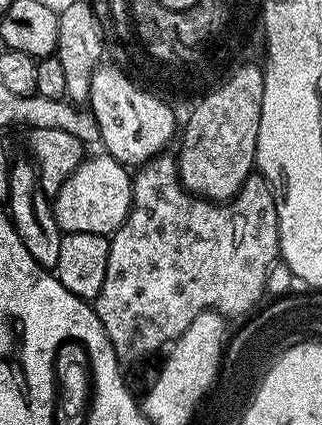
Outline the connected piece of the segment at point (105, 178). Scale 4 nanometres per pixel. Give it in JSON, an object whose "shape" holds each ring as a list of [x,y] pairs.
{"shape":[[[86,155],[81,165],[71,174],[71,178],[67,178],[67,182],[63,182],[59,194],[52,197],[53,213],[62,233],[78,232],[79,234],[99,234],[100,236],[112,237],[113,233],[119,230],[119,226],[123,226],[123,222],[131,210],[133,205],[133,177],[130,169],[113,156],[100,155]]]}

